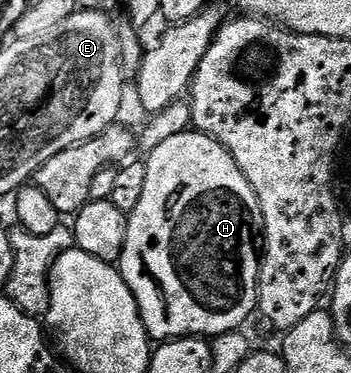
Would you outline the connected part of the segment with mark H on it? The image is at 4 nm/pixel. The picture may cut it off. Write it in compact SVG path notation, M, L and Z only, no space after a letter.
M185 132L178 136L170 136L170 140L162 140L154 152L146 156L146 185L142 187L142 196L138 199L138 208L128 215L128 231L126 232L126 244L118 263L120 274L126 280L130 292L136 297L136 303L140 309L140 318L144 321L144 327L148 329L149 339L157 343L169 341L174 338L190 338L203 336L209 340L215 339L217 334L230 334L241 329L240 326L251 314L258 310L260 297L260 259L261 251L258 249L258 239L264 228L262 220L262 208L258 204L258 196L254 188L250 188L250 180L242 176L242 168L234 164L234 156L218 144L210 136L199 132Z

